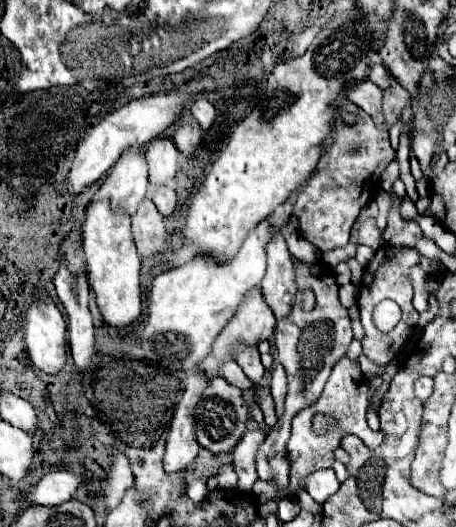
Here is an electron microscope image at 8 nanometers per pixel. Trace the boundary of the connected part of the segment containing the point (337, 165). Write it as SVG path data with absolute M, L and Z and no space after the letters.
M389 74L391 90L383 96L383 120L385 128L381 130L375 120L359 108L355 114L357 122L353 126L339 124L333 126L331 140L325 146L325 156L321 166L309 176L305 186L299 192L293 214L299 220L299 232L321 252L333 250L337 246L347 246L349 232L359 212L377 196L379 176L387 164L395 158L395 150L389 142L389 130L399 120L399 114L407 102L407 92L393 80Z

